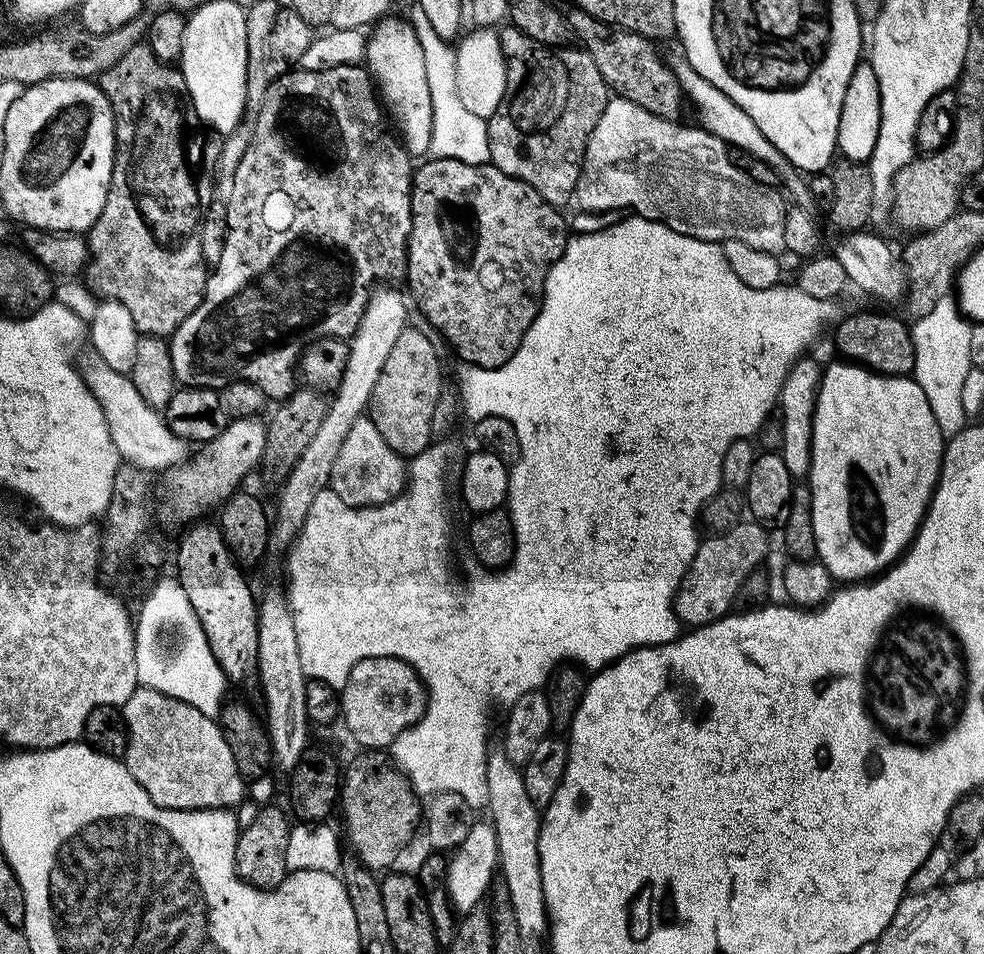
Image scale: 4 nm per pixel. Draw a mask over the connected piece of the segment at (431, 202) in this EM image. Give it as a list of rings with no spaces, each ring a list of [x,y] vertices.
[[[428,158],[424,165],[417,167],[412,173],[412,229],[408,239],[408,270],[406,273],[406,285],[412,291],[420,312],[438,328],[442,335],[448,339],[448,344],[461,356],[465,365],[474,368],[497,368],[502,366],[518,350],[522,338],[528,327],[532,325],[538,313],[540,313],[540,301],[544,299],[544,283],[549,270],[562,258],[570,239],[570,231],[564,225],[564,212],[556,208],[534,186],[526,186],[518,178],[510,178],[502,174],[490,162],[487,164],[471,164],[470,162],[458,162],[454,158]]]

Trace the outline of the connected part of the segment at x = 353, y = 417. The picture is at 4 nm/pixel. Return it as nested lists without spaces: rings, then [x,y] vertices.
[[[384,286],[375,289],[370,295],[366,310],[359,320],[358,330],[350,338],[343,376],[336,387],[336,395],[329,401],[329,410],[309,445],[306,446],[288,475],[284,478],[283,488],[278,498],[278,510],[274,512],[274,519],[270,528],[270,542],[272,546],[285,549],[289,547],[306,520],[314,500],[321,492],[329,487],[330,472],[333,470],[334,460],[341,450],[346,434],[353,428],[358,416],[363,415],[372,399],[374,382],[382,374],[382,366],[386,364],[387,355],[398,342],[398,334],[407,327],[408,310],[403,296],[394,286]]]

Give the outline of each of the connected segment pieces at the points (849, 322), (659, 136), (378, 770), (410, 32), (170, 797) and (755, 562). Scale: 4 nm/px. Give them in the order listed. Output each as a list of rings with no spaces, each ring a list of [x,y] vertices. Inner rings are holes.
[[[856,312],[835,325],[836,348],[843,359],[870,368],[882,376],[908,376],[914,370],[912,329],[888,312]]]
[[[612,98],[609,99],[606,110],[602,110],[602,118],[598,118],[598,126],[594,126],[594,134],[590,134],[590,142],[586,146],[586,154],[584,155],[584,165],[578,178],[574,204],[584,212],[612,212],[615,208],[628,208],[624,210],[637,216],[644,216],[647,220],[656,220],[660,224],[665,224],[670,230],[674,230],[678,234],[686,234],[690,238],[713,242],[737,240],[738,242],[746,242],[746,246],[754,246],[754,250],[775,253],[776,248],[784,243],[784,213],[786,211],[785,197],[783,195],[780,197],[776,191],[777,189],[771,185],[754,182],[754,178],[750,178],[750,174],[746,174],[732,161],[729,145],[704,128],[699,126],[687,128],[684,122],[663,120],[660,116],[650,114],[650,110],[642,110],[642,106],[638,106],[634,102]]]
[[[364,750],[359,753],[361,756],[356,756],[353,758],[352,761],[349,762],[348,768],[347,764],[346,767],[343,769],[342,772],[342,779],[340,781],[340,798],[338,801],[338,812],[339,815],[344,815],[344,830],[342,828],[343,835],[348,835],[348,842],[346,838],[346,844],[348,844],[351,851],[354,853],[356,859],[360,860],[365,864],[367,868],[371,868],[373,870],[381,870],[380,868],[384,868],[383,870],[388,870],[393,867],[392,864],[395,862],[396,859],[400,856],[400,851],[403,850],[404,847],[407,846],[408,843],[412,840],[412,835],[416,832],[416,827],[419,829],[422,824],[422,800],[421,797],[417,796],[416,792],[412,788],[412,783],[409,782],[408,777],[404,775],[401,769],[397,768],[395,763],[391,759],[388,760],[384,757],[385,753],[380,750]]]
[[[404,18],[402,20],[388,19],[381,19],[371,29],[373,32],[370,32],[368,36],[366,67],[390,116],[390,111],[392,111],[391,119],[394,124],[394,119],[396,119],[396,124],[400,127],[399,135],[402,137],[405,150],[408,151],[409,156],[420,158],[430,149],[430,134],[432,133],[430,86],[426,78],[425,59],[422,56],[422,47],[419,45],[415,30],[409,21]]]
[[[139,686],[122,705],[122,711],[128,727],[128,748],[122,762],[158,806],[174,810],[237,807],[246,781],[238,774],[224,731],[213,717],[158,690]]]
[[[741,522],[728,532],[709,535],[709,540],[701,539],[697,543],[696,553],[678,586],[674,601],[681,625],[712,624],[729,615],[742,582],[763,565],[760,563],[768,552],[768,536],[764,532],[767,531],[755,522]]]

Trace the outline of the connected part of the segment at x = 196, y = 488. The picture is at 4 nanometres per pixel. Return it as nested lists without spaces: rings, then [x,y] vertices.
[[[236,418],[222,430],[222,434],[216,437],[203,449],[204,456],[193,455],[176,465],[175,468],[165,471],[164,492],[176,511],[176,516],[183,522],[192,522],[203,512],[215,509],[224,503],[226,494],[231,494],[241,487],[240,476],[244,476],[252,467],[259,465],[264,459],[264,447],[266,446],[266,424],[260,418]]]

